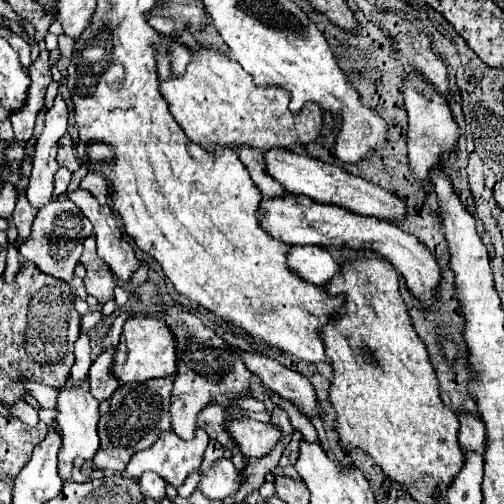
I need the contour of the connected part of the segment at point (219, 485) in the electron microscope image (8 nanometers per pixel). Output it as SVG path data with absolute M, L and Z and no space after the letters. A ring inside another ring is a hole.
M222 457L218 459L204 475L198 485L198 489L208 497L208 499L220 499L224 501L226 497L234 495L240 489L240 473L232 465L230 459Z

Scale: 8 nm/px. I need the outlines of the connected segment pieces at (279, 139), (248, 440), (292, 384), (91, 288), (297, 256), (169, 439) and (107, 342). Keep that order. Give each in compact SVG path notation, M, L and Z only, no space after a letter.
M168 43L158 47L158 75L160 93L168 101L170 113L184 127L188 139L204 147L214 155L216 147L238 147L248 145L260 153L270 149L290 149L300 151L308 143L322 135L324 113L318 105L308 103L300 113L288 109L290 95L282 89L260 89L254 85L252 77L230 57L218 51L208 51L200 47L190 47L194 61L188 65L184 77L170 75L170 61L166 57Z
M232 419L226 423L226 429L234 437L242 455L248 459L268 455L282 439L282 431L276 425L254 419Z
M242 353L242 361L274 395L294 403L308 419L318 417L316 391L304 375L254 353Z
M90 235L84 241L84 253L82 253L80 263L86 267L86 277L84 277L86 293L96 297L100 301L100 305L114 299L116 275L112 275L112 269L98 257L94 235Z
M292 247L288 265L314 285L324 285L340 273L340 263L324 247Z
M202 429L196 431L196 437L194 437L192 441L184 441L184 439L180 439L176 433L164 433L164 435L160 435L160 439L158 439L152 447L148 447L148 449L138 451L138 453L132 455L130 463L126 465L126 475L128 475L130 479L138 479L144 471L154 471L154 473L158 473L166 483L170 483L170 485L174 485L174 487L180 487L180 485L184 483L184 479L186 479L192 471L196 471L196 469L200 467L202 455L204 455L204 451L206 451L206 445L208 445L208 435L206 435Z
M120 313L116 319L114 319L114 323L112 323L112 327L110 327L110 331L106 333L106 337L104 337L104 341L102 341L102 351L106 349L106 347L114 347L116 343L118 343L118 339L120 339L120 333L122 333L122 325L126 323L126 319L130 319L132 315L130 313Z

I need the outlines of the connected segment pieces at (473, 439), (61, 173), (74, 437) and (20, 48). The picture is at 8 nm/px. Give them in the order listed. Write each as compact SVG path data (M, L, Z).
M460 413L460 433L458 433L458 441L462 445L462 449L466 451L476 451L480 455L484 455L486 451L486 427L482 421L478 421L474 415L470 413Z
M60 167L58 173L56 173L56 177L54 177L54 197L56 197L56 199L58 199L62 193L66 193L66 189L68 189L68 185L70 185L70 179L72 179L72 173L70 173L68 169Z
M68 379L66 385L60 387L58 411L60 411L58 413L58 425L60 425L60 431L62 431L62 449L58 453L58 475L62 477L62 481L70 481L72 479L72 469L74 469L74 459L82 457L84 461L88 461L100 449L98 399L94 399L90 395L88 381L84 381L80 387L72 387L70 379Z
M12 35L12 37L8 39L8 43L10 43L10 45L14 47L14 51L20 55L22 67L28 69L28 67L32 65L32 59L30 59L30 45L28 45L22 37L18 37L18 35Z

